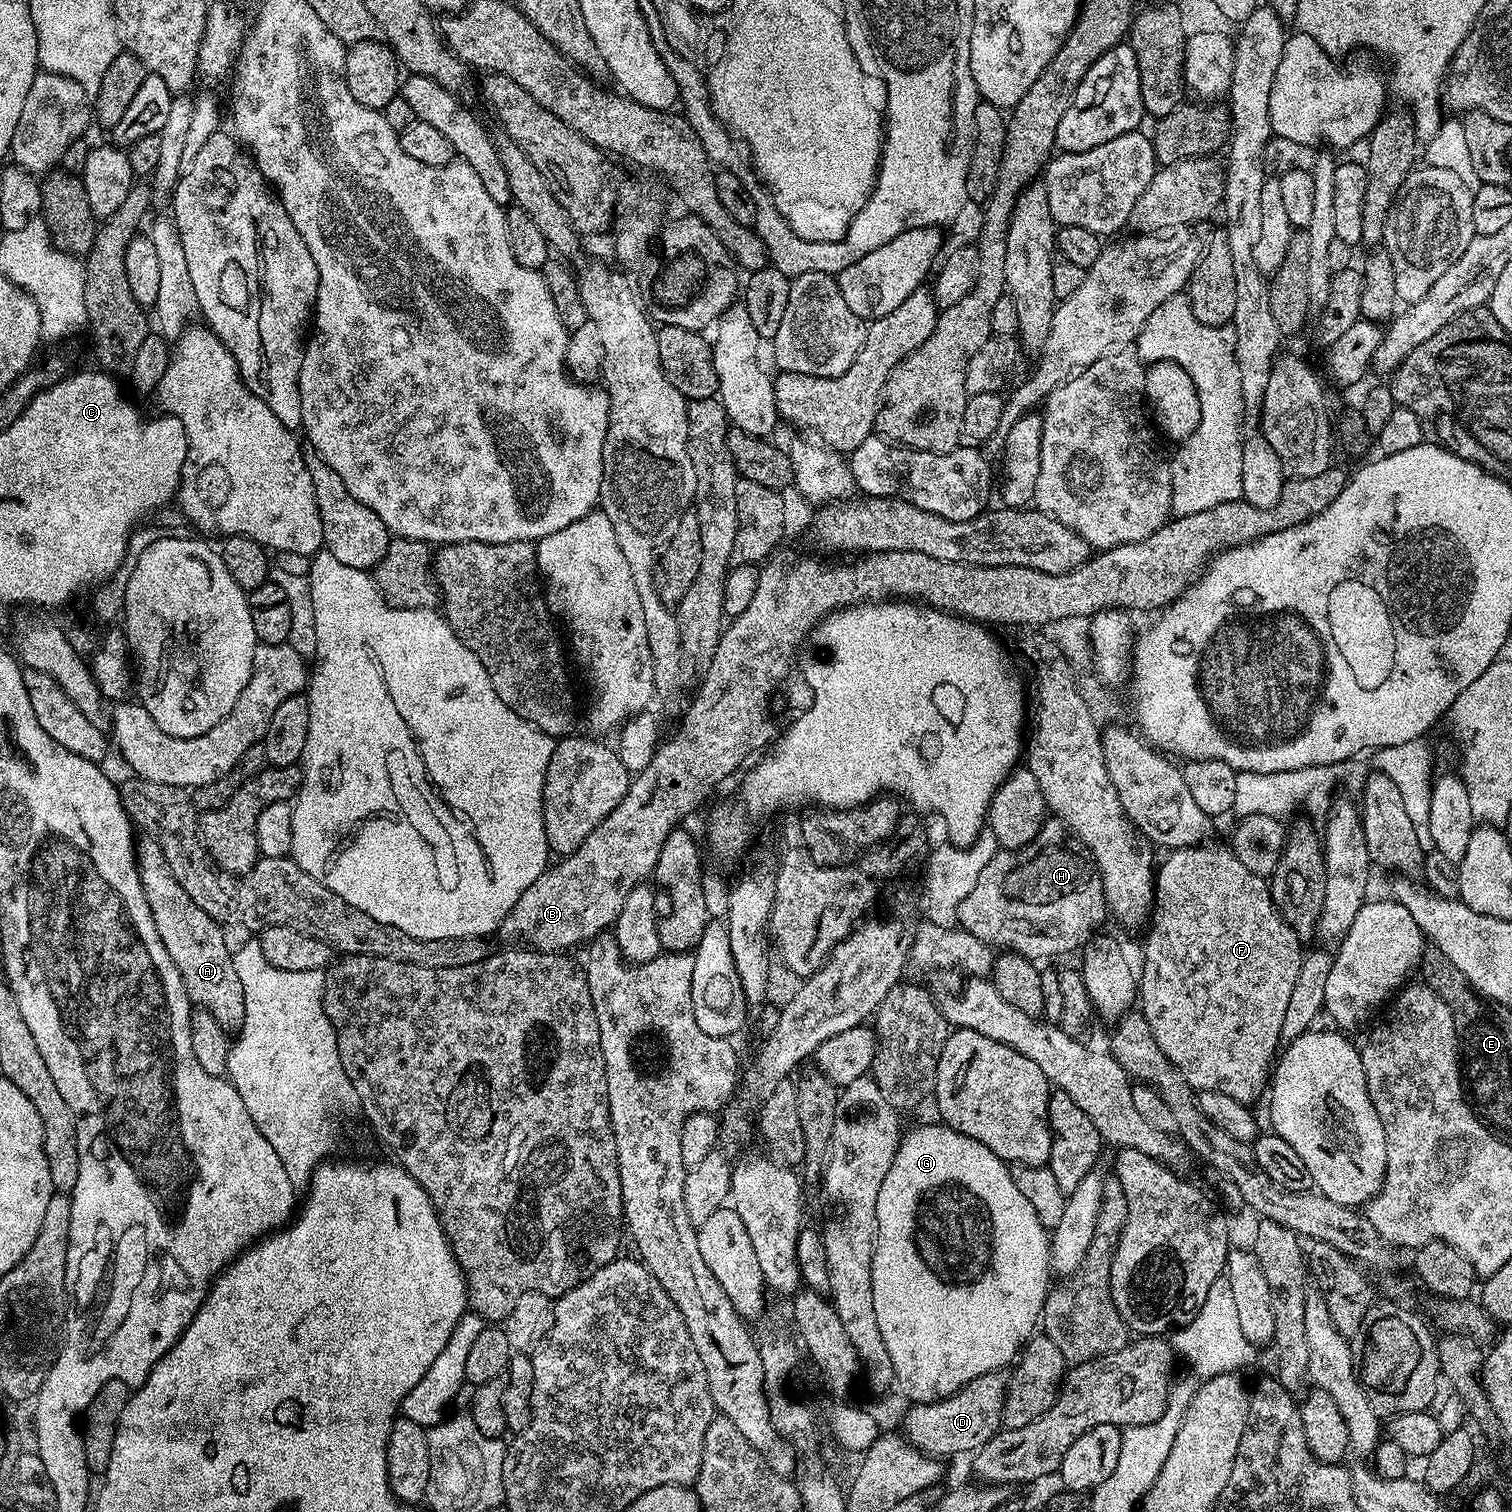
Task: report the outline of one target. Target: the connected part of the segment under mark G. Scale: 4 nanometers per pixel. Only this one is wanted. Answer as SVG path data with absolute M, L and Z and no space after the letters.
M943 1122L935 1123L920 1124L917 1128L910 1129L909 1132L907 1129L901 1135L900 1145L894 1154L894 1162L890 1162L890 1170L886 1170L886 1179L882 1181L882 1190L878 1190L878 1198L880 1199L878 1215L880 1221L876 1227L876 1245L872 1255L872 1289L874 1290L874 1314L878 1317L878 1330L882 1330L882 1342L886 1342L886 1354L890 1354L890 1362L894 1366L895 1383L898 1385L898 1388L900 1384L901 1390L909 1396L909 1401L917 1404L933 1404L936 1400L954 1395L962 1386L974 1382L974 1378L978 1378L982 1374L990 1374L991 1372L1007 1369L1017 1359L1018 1353L1025 1341L1037 1331L1038 1325L1042 1320L1044 1300L1050 1291L1050 1283L1048 1284L1048 1276L1050 1277L1050 1232L1049 1229L1042 1226L1042 1222L1038 1222L1038 1214L1034 1214L1034 1206L1030 1206L1030 1202L1026 1202L1026 1197L1018 1191L1018 1186L1014 1186L1014 1178L1012 1177L1009 1165L1005 1161L1000 1160L998 1154L994 1154L986 1146L982 1146L982 1142L974 1142L974 1138L949 1128Z

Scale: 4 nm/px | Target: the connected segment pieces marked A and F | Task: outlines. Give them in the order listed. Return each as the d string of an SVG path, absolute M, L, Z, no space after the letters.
M147 834L141 837L141 840L139 837L135 841L134 851L142 894L146 894L146 902L150 902L150 914L154 918L158 938L162 938L162 946L166 946L170 962L178 966L189 1000L214 1014L224 1028L239 1029L244 1021L244 995L242 982L238 982L238 974L232 965L234 952L231 947L228 949L225 929L210 918L202 906L194 906L194 898L190 898L190 894L182 890L178 878L174 878L174 870L170 870L170 862L166 862L166 854L162 854L162 846L158 846L156 839Z
M1205 842L1195 848L1173 848L1167 853L1164 861L1159 861L1155 869L1154 885L1154 920L1156 925L1148 932L1148 941L1144 944L1144 969L1138 972L1138 1008L1144 1013L1146 1022L1150 1022L1150 1030L1162 1046L1162 1054L1186 1078L1193 1090L1200 1092L1217 1092L1227 1094L1230 1098L1238 1098L1238 1102L1252 1106L1255 1100L1261 1099L1270 1080L1270 1069L1278 1056L1281 1047L1280 1031L1282 1021L1286 1019L1286 1006L1290 1006L1290 994L1294 991L1294 982L1298 982L1300 961L1302 959L1302 942L1294 934L1291 926L1280 916L1280 911L1272 901L1272 889L1269 881L1258 874L1250 874L1242 862L1231 850L1231 847L1215 848L1212 842Z

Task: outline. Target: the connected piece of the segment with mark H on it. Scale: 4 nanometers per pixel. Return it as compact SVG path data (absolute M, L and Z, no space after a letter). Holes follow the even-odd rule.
M1055 818L1045 819L1039 834L1024 848L999 850L982 869L981 880L975 883L974 890L962 901L955 919L965 932L974 934L983 944L996 950L1017 952L1019 956L1033 962L1041 962L1047 956L1064 956L1084 947L1092 936L1105 926L1104 919L1109 919L1110 905L1104 897L1104 883L1091 855L1083 851L1075 852L1064 841L1066 829ZM988 880L1004 880L1004 888L996 888L993 892L984 892Z

